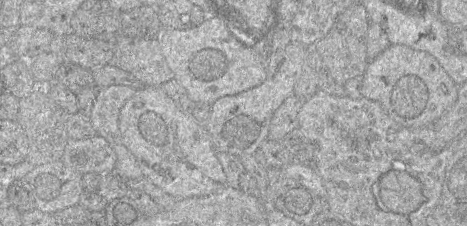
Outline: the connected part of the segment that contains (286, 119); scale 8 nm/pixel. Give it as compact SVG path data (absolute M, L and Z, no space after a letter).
M294 93L283 101L271 118L269 139L282 141L288 133L299 128L298 113L303 101Z

